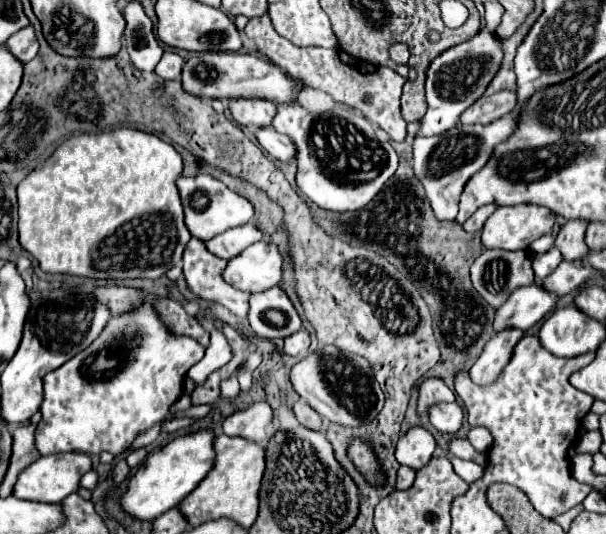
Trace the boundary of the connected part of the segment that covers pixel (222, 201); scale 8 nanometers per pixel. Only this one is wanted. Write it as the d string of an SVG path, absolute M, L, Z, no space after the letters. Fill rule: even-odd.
M199 174L195 178L181 176L177 180L177 188L179 188L181 204L185 210L185 224L187 224L189 232L199 240L209 240L229 228L243 226L253 216L251 202L245 200L243 196L235 194L233 190L229 190L223 182L215 180L213 176L207 176L207 174Z

